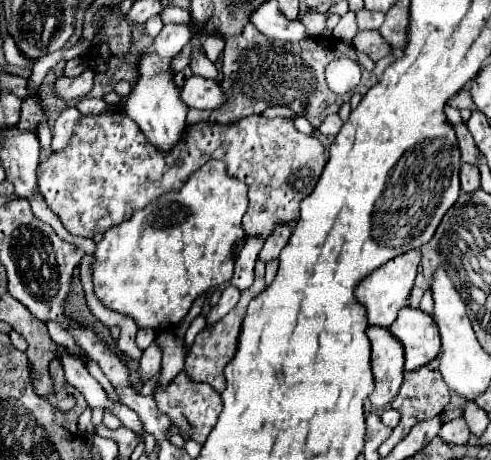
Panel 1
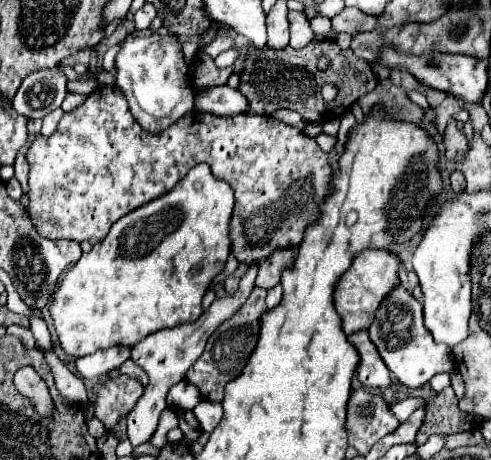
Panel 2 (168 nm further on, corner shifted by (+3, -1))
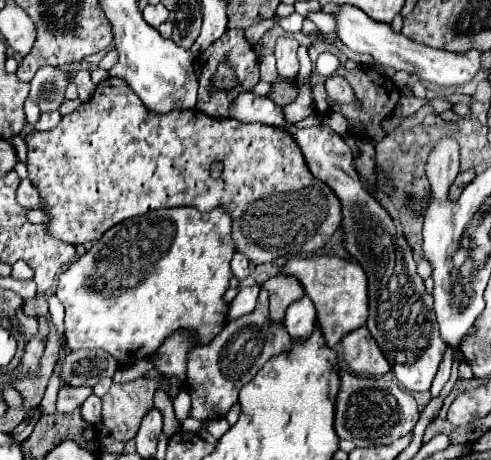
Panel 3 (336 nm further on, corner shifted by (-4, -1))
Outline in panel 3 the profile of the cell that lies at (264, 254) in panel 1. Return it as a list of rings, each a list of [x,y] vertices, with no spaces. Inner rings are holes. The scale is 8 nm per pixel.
[[[274,276],[264,284],[264,288],[270,292],[270,320],[274,324],[282,324],[286,308],[304,296],[300,282],[292,276]]]

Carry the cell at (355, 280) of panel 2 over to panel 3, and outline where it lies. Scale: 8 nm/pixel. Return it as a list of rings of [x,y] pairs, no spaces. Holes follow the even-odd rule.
[[[310,256],[310,258],[290,258],[280,270],[284,276],[294,276],[306,296],[314,302],[316,322],[324,336],[326,346],[336,346],[342,336],[366,324],[368,318],[368,278],[360,264],[348,262],[336,256]]]

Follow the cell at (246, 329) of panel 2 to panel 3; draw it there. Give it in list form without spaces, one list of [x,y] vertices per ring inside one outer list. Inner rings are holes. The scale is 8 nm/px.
[[[262,290],[254,312],[226,324],[226,328],[206,346],[194,348],[186,360],[186,388],[192,398],[190,418],[218,420],[238,402],[238,392],[256,372],[278,352],[288,352],[290,338],[284,324],[276,326],[268,316],[268,292]]]

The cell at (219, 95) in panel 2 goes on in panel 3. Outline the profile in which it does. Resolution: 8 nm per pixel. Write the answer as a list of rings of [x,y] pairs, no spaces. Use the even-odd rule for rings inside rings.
[[[242,92],[230,106],[230,116],[246,124],[258,122],[264,126],[284,128],[298,142],[302,156],[308,164],[312,176],[322,180],[332,188],[342,204],[342,246],[356,258],[368,276],[368,330],[382,354],[390,358],[392,370],[400,384],[410,392],[426,392],[438,372],[442,352],[446,342],[440,338],[440,328],[434,314],[434,300],[424,288],[424,280],[416,272],[416,262],[412,256],[412,246],[406,242],[404,234],[398,232],[392,216],[378,204],[378,200],[360,182],[354,168],[354,154],[348,144],[326,126],[316,128],[296,128],[288,124],[280,106],[270,98],[256,96],[252,92]]]

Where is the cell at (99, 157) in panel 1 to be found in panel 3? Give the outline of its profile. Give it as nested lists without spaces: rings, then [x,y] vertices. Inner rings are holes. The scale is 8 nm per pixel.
[[[106,78],[104,82],[100,82],[96,86],[96,92],[92,96],[90,102],[78,106],[72,114],[62,116],[60,124],[54,130],[48,132],[34,132],[32,136],[28,134],[26,138],[26,146],[28,146],[28,172],[30,172],[30,180],[38,186],[42,198],[46,200],[46,208],[44,212],[48,212],[50,222],[50,234],[58,240],[64,240],[68,244],[84,244],[84,242],[96,242],[108,228],[112,228],[114,224],[132,218],[132,216],[142,216],[150,210],[160,210],[160,208],[174,208],[174,206],[194,206],[200,212],[210,212],[214,208],[224,208],[230,216],[232,216],[232,240],[236,244],[236,250],[242,252],[248,260],[252,260],[254,264],[264,264],[270,260],[276,260],[280,256],[286,254],[296,254],[296,252],[316,252],[320,250],[330,238],[332,234],[340,228],[342,222],[342,210],[340,210],[340,200],[332,194],[332,190],[320,182],[318,178],[314,178],[304,162],[304,156],[300,152],[300,148],[296,146],[296,140],[292,140],[292,136],[288,136],[286,130],[282,128],[270,128],[264,124],[244,124],[240,120],[234,118],[210,118],[200,110],[176,110],[176,112],[168,112],[168,114],[154,114],[152,110],[142,106],[142,100],[136,96],[136,92],[132,92],[132,88],[128,88],[126,80],[120,78]],[[212,162],[222,162],[224,170],[222,176],[218,180],[214,180],[210,176],[210,164]]]

